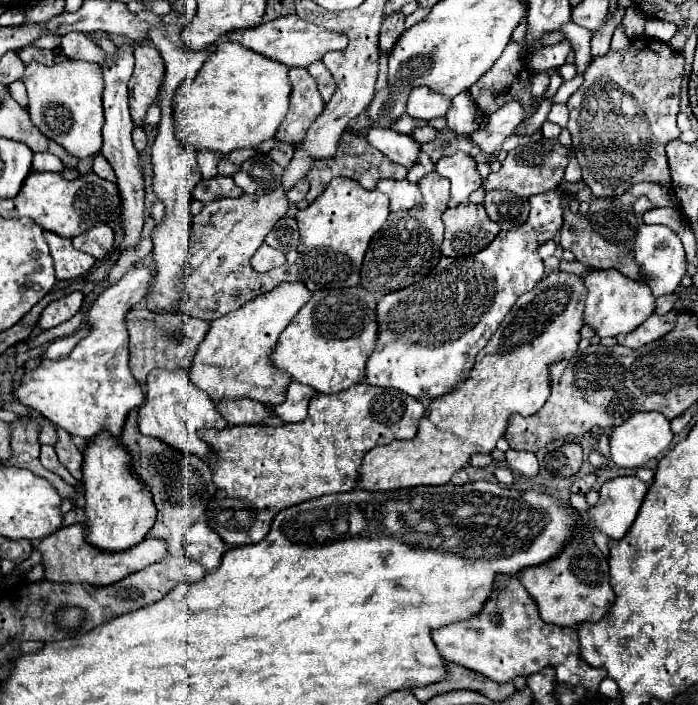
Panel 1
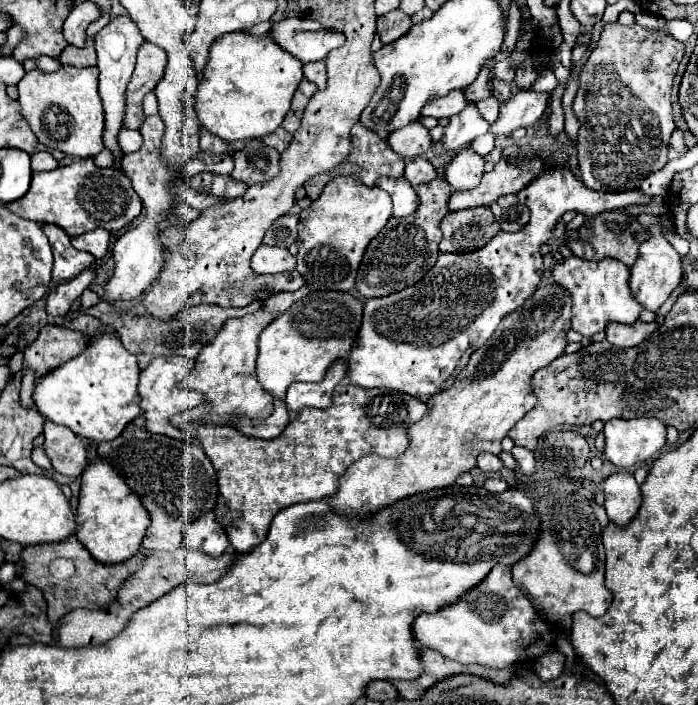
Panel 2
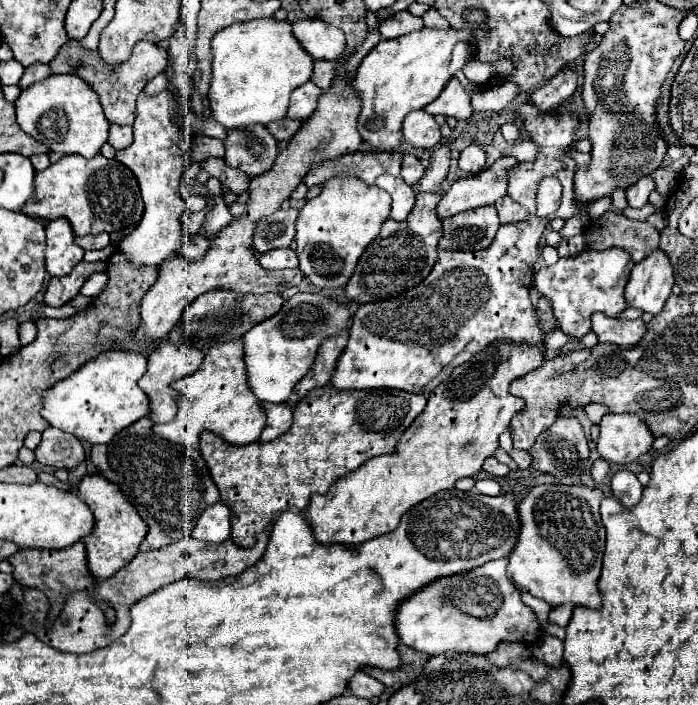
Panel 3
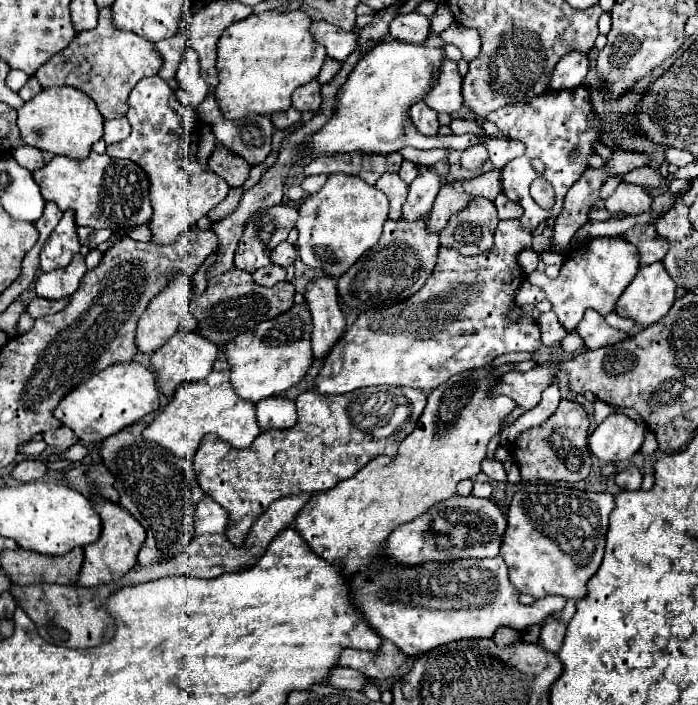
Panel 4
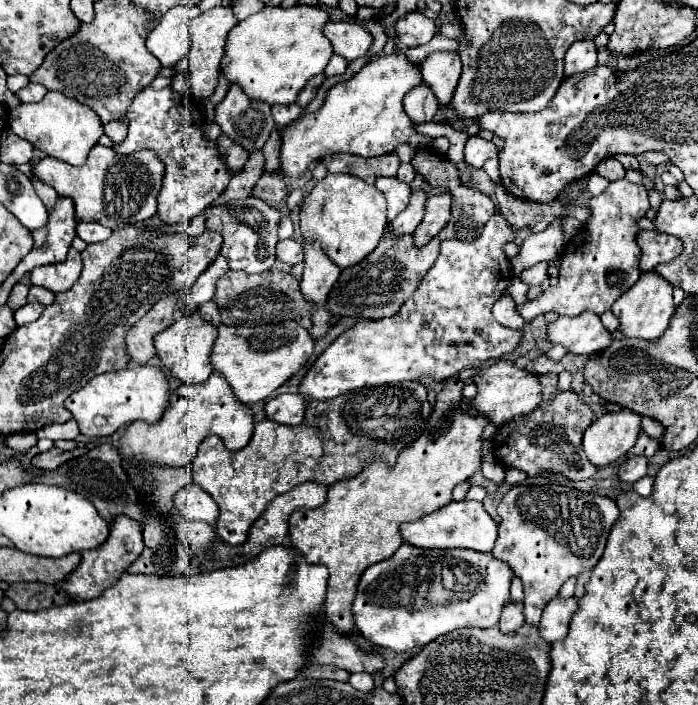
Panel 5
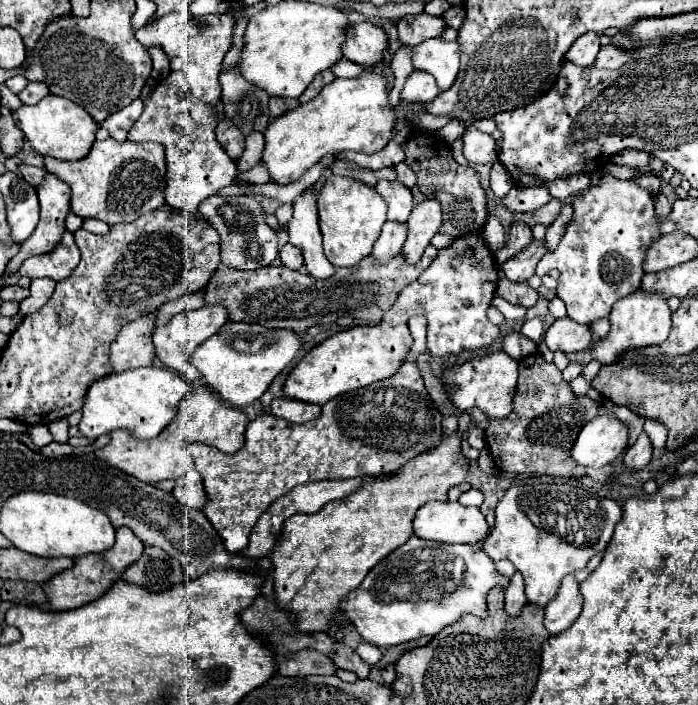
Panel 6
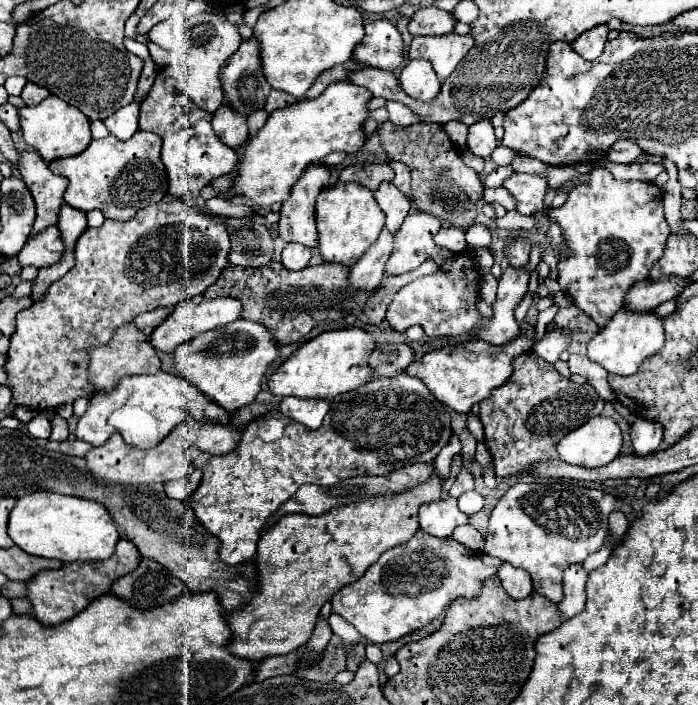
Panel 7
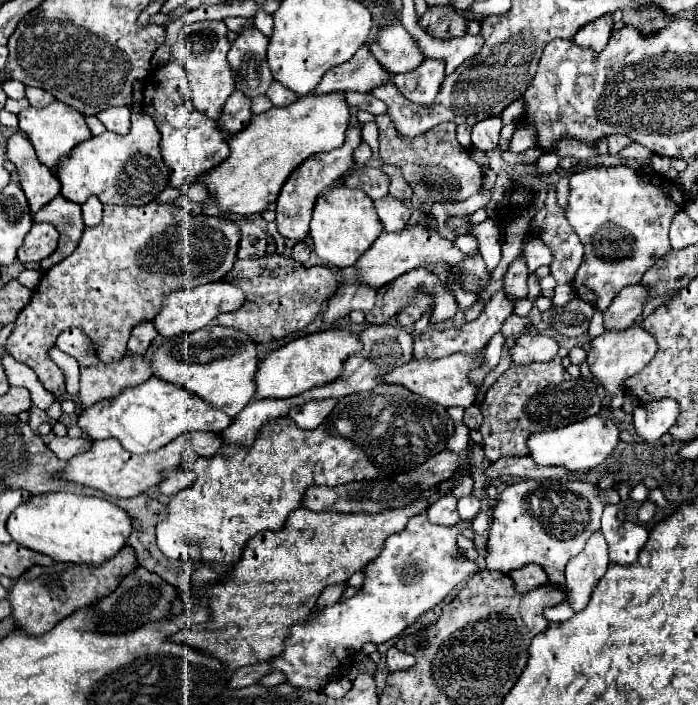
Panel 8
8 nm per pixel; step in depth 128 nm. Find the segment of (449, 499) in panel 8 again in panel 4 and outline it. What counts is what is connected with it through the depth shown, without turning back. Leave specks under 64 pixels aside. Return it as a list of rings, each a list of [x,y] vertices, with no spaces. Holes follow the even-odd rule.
[[[452,496],[436,504],[424,516],[398,526],[386,542],[382,556],[398,564],[422,564],[424,560],[458,560],[458,558],[494,558],[500,550],[500,538],[506,530],[506,516],[492,500],[476,496]],[[476,512],[476,514],[474,514]],[[438,524],[438,528],[436,528]]]

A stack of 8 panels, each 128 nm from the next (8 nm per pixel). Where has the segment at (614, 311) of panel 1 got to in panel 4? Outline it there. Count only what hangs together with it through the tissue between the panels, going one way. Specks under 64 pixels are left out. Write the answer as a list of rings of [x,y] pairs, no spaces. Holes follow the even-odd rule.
[[[598,236],[586,242],[584,246],[570,250],[568,260],[564,260],[556,280],[546,278],[542,272],[534,272],[532,278],[534,284],[538,284],[546,292],[546,298],[552,304],[552,310],[556,312],[560,324],[568,332],[572,332],[582,320],[586,308],[594,308],[600,314],[612,312],[618,296],[632,282],[638,270],[638,252],[634,244],[620,236]]]

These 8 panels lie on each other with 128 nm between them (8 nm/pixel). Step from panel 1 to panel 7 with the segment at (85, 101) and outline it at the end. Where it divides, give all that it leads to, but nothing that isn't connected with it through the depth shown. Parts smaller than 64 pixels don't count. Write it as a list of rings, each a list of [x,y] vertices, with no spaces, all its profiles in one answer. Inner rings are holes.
[[[48,96],[36,106],[24,106],[20,110],[20,126],[28,146],[32,146],[46,164],[56,158],[80,154],[90,144],[90,120],[78,110],[56,96]]]

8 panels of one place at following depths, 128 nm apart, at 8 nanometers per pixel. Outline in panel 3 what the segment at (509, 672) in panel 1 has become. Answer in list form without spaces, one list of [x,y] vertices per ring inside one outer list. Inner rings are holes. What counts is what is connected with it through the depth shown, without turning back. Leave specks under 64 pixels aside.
[[[492,560],[470,572],[444,576],[432,584],[416,590],[404,598],[396,608],[396,634],[400,644],[406,644],[424,654],[440,652],[474,652],[490,654],[500,640],[508,642],[534,642],[540,634],[540,624],[530,606],[520,600],[520,590],[506,576],[508,560]],[[456,606],[482,608],[482,616],[474,616],[468,610],[462,612]]]

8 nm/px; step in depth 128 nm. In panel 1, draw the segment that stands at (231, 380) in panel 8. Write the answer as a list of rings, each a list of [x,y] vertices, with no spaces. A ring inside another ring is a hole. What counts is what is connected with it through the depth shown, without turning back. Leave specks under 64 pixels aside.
[[[362,286],[314,292],[312,298],[300,308],[300,312],[292,318],[286,330],[280,334],[276,346],[272,348],[270,362],[280,372],[286,372],[292,380],[312,386],[320,394],[336,394],[352,384],[364,380],[364,366],[368,356],[374,350],[376,342],[376,296],[366,292]]]

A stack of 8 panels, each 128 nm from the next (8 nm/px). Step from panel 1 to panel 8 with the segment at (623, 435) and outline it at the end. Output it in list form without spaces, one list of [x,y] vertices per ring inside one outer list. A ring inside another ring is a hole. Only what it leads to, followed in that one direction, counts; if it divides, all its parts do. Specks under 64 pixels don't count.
[[[590,416],[584,418],[576,424],[568,424],[556,430],[548,432],[536,432],[528,438],[528,456],[538,464],[538,466],[562,466],[566,470],[588,470],[600,466],[616,448],[618,444],[620,430],[614,424],[614,420],[606,416]]]

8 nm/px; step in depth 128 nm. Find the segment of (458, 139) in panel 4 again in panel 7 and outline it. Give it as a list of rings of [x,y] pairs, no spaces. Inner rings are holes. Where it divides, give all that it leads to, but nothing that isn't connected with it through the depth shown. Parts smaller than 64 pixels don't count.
[[[336,82],[336,84],[330,84],[318,98],[312,98],[312,100],[302,98],[288,108],[272,112],[268,116],[266,124],[254,136],[250,136],[244,146],[240,146],[242,152],[240,152],[240,160],[238,160],[238,166],[236,166],[238,176],[234,178],[234,184],[232,184],[234,196],[252,202],[258,208],[260,206],[266,208],[266,206],[272,206],[276,202],[282,204],[288,198],[292,184],[302,176],[302,172],[306,170],[306,166],[310,162],[316,164],[326,154],[336,152],[336,150],[342,150],[342,152],[348,152],[348,154],[358,152],[362,148],[362,144],[366,142],[366,136],[362,134],[360,124],[368,118],[366,102],[370,98],[372,96],[368,96],[368,92],[364,92],[364,88],[360,88],[360,86],[354,86],[350,82]],[[502,166],[502,168],[496,168],[494,172],[490,172],[490,174],[484,178],[482,182],[483,186],[490,186],[490,188],[494,188],[494,186],[502,186],[504,178],[508,178],[512,172],[514,172],[514,170],[512,170],[510,166]]]

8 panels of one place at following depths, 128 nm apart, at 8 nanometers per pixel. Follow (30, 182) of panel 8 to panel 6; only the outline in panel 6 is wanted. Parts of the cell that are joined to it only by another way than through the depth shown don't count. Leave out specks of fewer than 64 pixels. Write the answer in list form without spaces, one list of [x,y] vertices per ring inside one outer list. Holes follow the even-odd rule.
[[[46,172],[42,182],[36,186],[40,200],[40,222],[34,234],[20,246],[20,252],[8,262],[6,274],[12,274],[20,268],[24,258],[34,254],[50,252],[64,234],[64,218],[70,212],[70,186],[58,176]]]

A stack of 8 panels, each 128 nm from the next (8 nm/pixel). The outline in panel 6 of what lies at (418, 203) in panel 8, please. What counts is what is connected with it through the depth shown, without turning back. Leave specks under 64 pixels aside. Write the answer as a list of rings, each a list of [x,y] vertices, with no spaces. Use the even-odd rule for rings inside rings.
[[[414,132],[402,142],[402,150],[406,154],[406,164],[414,170],[418,182],[418,190],[428,200],[438,200],[442,206],[442,234],[452,236],[466,236],[476,234],[484,226],[486,216],[486,192],[480,186],[480,174],[470,166],[460,166],[452,158],[452,150],[438,134],[428,132]]]

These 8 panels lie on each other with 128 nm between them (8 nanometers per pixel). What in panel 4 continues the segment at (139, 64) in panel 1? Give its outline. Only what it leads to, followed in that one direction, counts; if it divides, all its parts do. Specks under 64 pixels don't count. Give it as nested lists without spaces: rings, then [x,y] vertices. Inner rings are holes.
[[[110,6],[100,8],[100,22],[94,30],[78,32],[78,36],[58,52],[48,64],[44,64],[36,72],[36,80],[42,88],[52,86],[74,86],[82,90],[86,96],[90,96],[100,114],[106,120],[120,118],[128,110],[128,94],[130,90],[146,76],[154,76],[160,70],[160,54],[154,50],[154,44],[144,40],[142,36],[134,32],[126,32],[114,26]]]

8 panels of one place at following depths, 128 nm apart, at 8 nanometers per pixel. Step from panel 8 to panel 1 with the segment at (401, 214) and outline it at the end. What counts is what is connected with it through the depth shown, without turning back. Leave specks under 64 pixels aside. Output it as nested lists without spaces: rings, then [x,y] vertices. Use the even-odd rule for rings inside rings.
[[[380,180],[376,188],[390,198],[392,212],[410,210],[410,208],[418,206],[422,200],[418,186],[408,180]]]

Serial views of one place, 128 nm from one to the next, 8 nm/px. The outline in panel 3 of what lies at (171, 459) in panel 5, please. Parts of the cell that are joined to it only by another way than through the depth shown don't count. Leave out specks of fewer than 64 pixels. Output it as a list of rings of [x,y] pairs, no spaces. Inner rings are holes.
[[[242,338],[228,344],[214,344],[208,350],[204,364],[192,376],[186,376],[172,384],[180,394],[178,414],[166,424],[156,424],[154,434],[170,442],[182,444],[186,448],[196,448],[202,432],[216,432],[224,442],[234,446],[246,446],[260,438],[264,428],[264,412],[258,406],[258,400],[248,392],[244,380],[244,360],[242,360]]]

